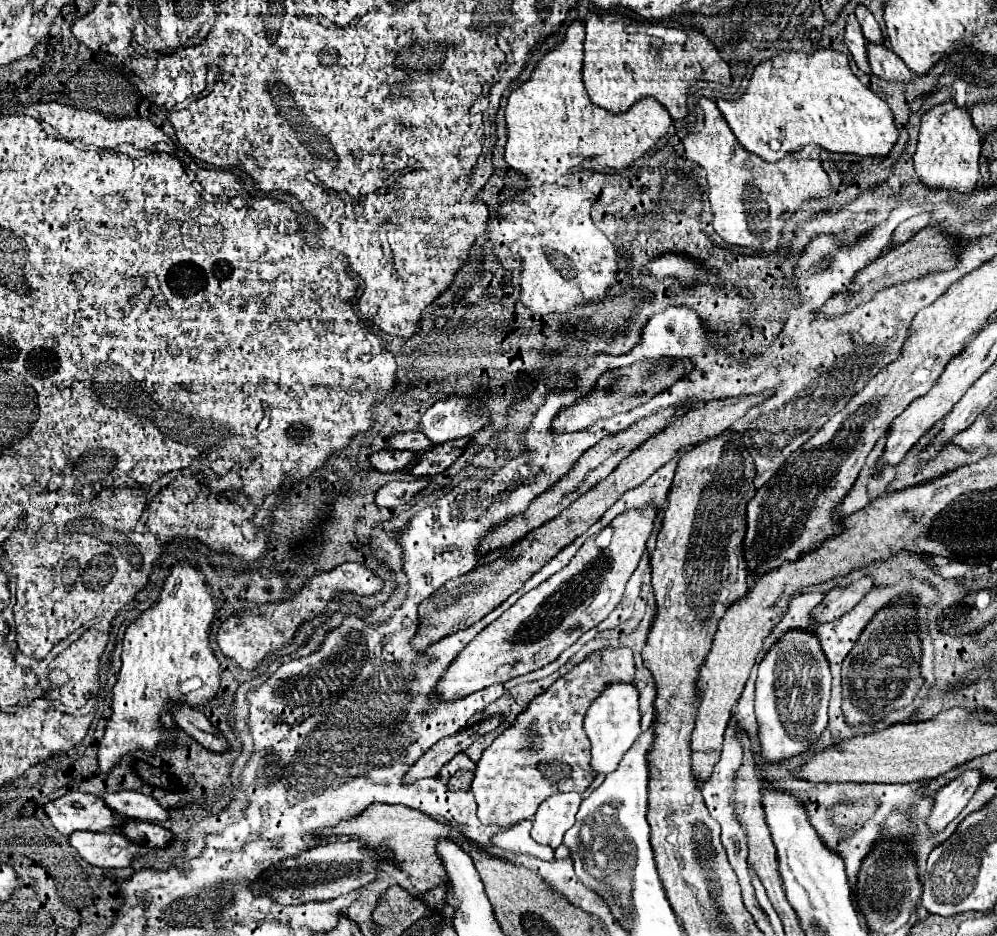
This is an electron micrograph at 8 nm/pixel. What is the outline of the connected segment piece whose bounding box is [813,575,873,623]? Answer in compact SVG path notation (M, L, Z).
M865 575L863 579L859 579L847 587L831 589L825 595L825 599L813 609L815 619L819 623L825 623L825 621L833 621L833 619L841 617L843 613L851 611L865 597L865 593L869 593L871 587L873 587L873 577Z

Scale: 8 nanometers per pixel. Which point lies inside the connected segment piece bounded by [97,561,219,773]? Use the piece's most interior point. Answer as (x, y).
(168, 645)

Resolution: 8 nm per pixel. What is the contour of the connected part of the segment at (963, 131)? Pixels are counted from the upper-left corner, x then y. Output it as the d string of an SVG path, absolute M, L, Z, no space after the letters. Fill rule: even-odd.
M945 101L923 113L913 163L915 173L927 187L945 187L959 193L973 191L979 183L979 153L981 137L975 133L975 125L971 125L967 107L959 107L955 101Z

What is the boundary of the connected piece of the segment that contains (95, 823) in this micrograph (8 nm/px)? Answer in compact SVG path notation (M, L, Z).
M71 791L59 799L53 799L43 809L53 827L63 835L71 835L79 829L109 831L123 823L115 819L113 811L105 805L103 799L81 791Z

